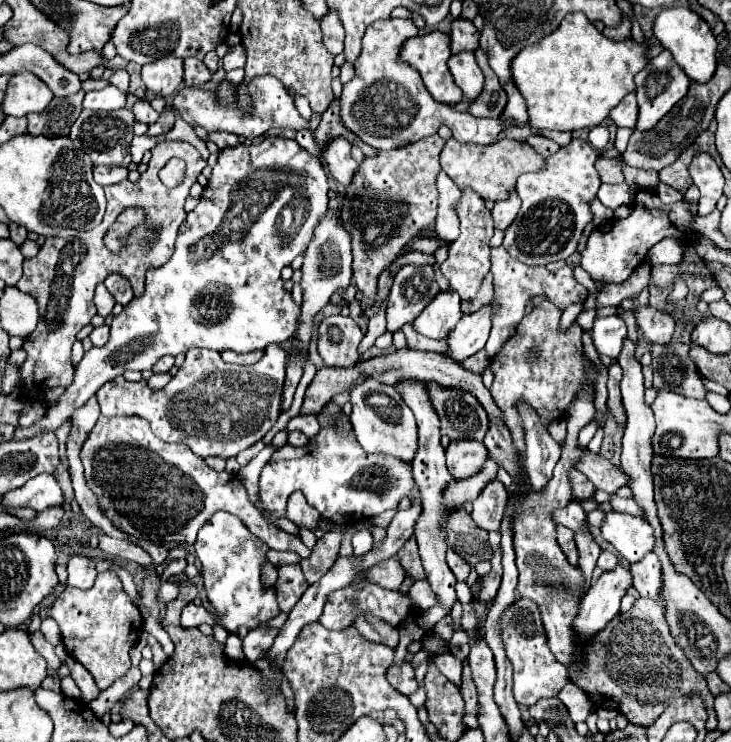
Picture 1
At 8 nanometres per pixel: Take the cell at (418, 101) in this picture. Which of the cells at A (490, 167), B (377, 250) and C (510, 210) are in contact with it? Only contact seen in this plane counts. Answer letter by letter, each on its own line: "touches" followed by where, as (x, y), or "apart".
A: touches (474, 144)
B: touches (408, 143)
C: apart

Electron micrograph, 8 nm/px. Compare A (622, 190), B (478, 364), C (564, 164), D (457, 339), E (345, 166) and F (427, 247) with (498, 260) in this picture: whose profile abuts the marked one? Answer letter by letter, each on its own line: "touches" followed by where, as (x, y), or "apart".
A: apart
B: touches (486, 354)
C: touches (520, 260)
D: touches (491, 322)
E: apart
F: apart

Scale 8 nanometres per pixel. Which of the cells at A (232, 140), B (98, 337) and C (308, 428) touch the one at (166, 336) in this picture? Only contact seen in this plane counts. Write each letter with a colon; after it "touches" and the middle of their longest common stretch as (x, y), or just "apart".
A: touches (231, 146)
B: touches (107, 340)
C: apart

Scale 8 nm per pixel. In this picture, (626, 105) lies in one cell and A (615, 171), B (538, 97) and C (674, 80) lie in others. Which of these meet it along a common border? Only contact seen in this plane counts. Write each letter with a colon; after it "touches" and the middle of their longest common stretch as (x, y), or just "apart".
A: apart
B: touches (618, 103)
C: touches (637, 109)

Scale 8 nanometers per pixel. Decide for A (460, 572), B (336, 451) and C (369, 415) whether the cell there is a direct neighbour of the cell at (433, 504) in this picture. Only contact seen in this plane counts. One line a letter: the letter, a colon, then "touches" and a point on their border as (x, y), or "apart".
A: touches (448, 566)
B: touches (412, 476)
C: touches (414, 418)

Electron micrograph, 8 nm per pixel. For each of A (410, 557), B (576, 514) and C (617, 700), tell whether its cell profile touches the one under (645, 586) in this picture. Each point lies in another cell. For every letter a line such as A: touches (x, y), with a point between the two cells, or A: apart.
A: apart
B: apart
C: touches (649, 598)

